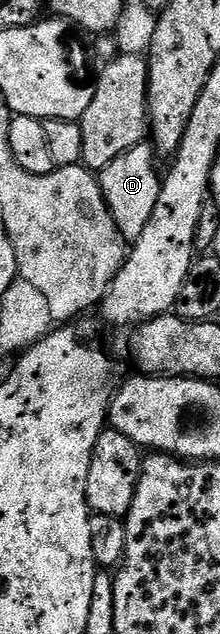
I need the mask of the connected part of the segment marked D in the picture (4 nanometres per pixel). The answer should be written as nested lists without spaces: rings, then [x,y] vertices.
[[[144,140],[139,145],[129,148],[129,152],[121,152],[121,156],[113,160],[113,164],[98,171],[97,177],[103,199],[106,200],[115,226],[124,239],[136,238],[149,220],[149,216],[153,214],[161,185],[161,174],[160,171],[155,171],[155,162],[157,163],[155,148],[150,141]]]

